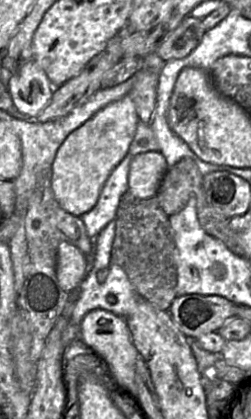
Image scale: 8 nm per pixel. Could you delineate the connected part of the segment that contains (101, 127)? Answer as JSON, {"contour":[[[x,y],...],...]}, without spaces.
{"contour":[[[129,95],[96,112],[68,135],[51,168],[50,186],[62,209],[81,217],[96,205],[101,189],[114,168],[129,154],[139,116]]]}

